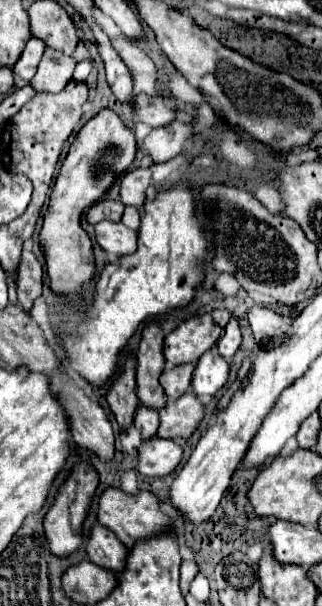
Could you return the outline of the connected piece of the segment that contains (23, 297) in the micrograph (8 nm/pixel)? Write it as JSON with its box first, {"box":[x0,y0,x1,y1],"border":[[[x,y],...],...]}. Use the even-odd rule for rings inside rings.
{"box":[17,246,43,310],"border":[[[25,246],[19,270],[17,270],[17,298],[23,310],[31,310],[33,300],[41,296],[43,290],[43,268],[37,256],[31,252],[31,246]]]}

